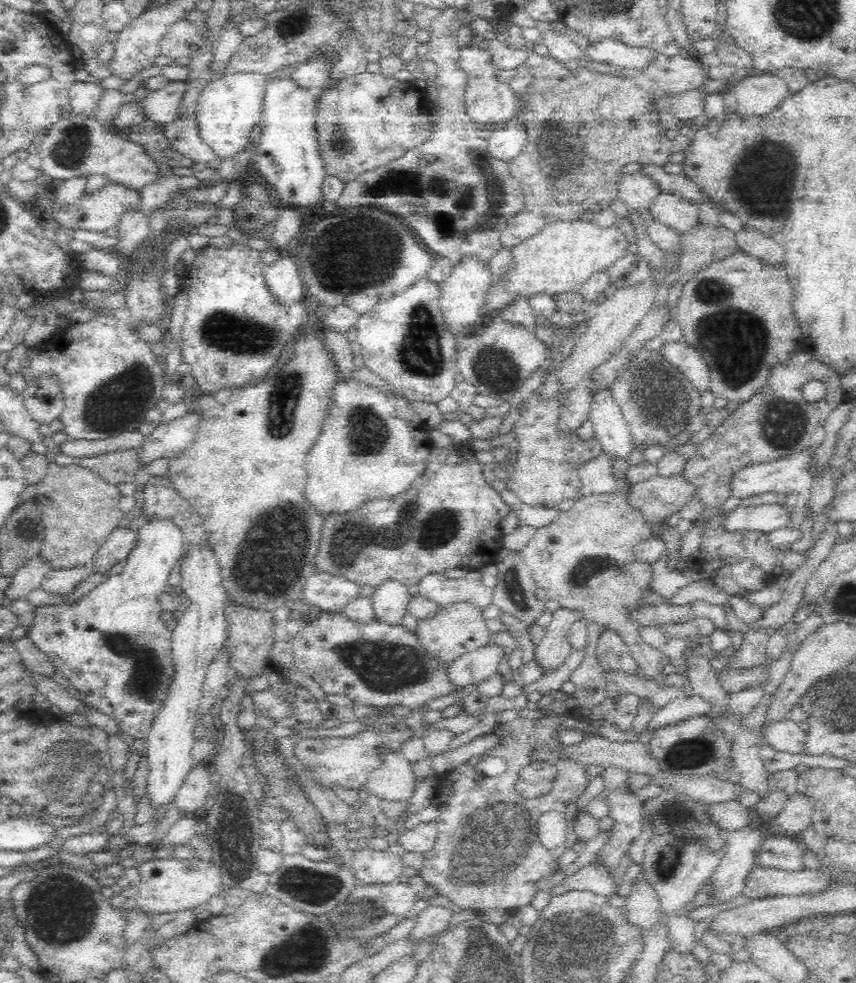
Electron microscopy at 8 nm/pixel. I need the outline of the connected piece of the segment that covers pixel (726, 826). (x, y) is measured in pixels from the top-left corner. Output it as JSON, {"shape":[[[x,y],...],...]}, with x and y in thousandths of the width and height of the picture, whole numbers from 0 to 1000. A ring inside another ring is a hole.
{"shape":[[[863,814],[831,818],[829,828],[827,829],[847,846],[864,844],[866,842],[882,838],[880,823],[869,822]]]}

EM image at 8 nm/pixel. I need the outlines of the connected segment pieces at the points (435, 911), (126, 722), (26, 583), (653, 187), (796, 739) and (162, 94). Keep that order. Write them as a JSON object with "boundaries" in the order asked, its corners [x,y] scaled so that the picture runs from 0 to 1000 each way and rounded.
{"boundaries":[[[[502,921],[491,927],[482,943],[474,954],[481,958],[489,958],[502,952],[513,951],[526,942],[528,926],[514,921]]],[[[187,529],[187,530],[173,530],[169,534],[160,539],[161,550],[159,551],[159,556],[154,558],[154,562],[150,565],[146,571],[146,576],[140,582],[140,584],[130,585],[124,592],[119,592],[117,596],[110,597],[100,605],[85,613],[70,613],[69,615],[49,615],[44,616],[40,621],[39,635],[32,641],[32,647],[37,651],[37,654],[44,659],[49,664],[51,664],[56,670],[61,673],[61,678],[72,684],[72,688],[82,694],[82,698],[86,702],[91,702],[97,708],[97,712],[109,718],[112,722],[116,722],[119,726],[125,726],[133,731],[137,737],[137,741],[143,745],[148,752],[169,752],[174,743],[178,741],[178,734],[180,730],[183,730],[182,726],[189,722],[196,710],[196,704],[201,699],[201,694],[203,694],[203,677],[202,677],[202,650],[203,644],[195,640],[194,635],[189,633],[187,626],[187,613],[186,610],[188,606],[197,601],[196,589],[199,588],[200,581],[209,574],[211,568],[214,567],[215,551],[213,550],[213,542],[210,538],[203,535],[201,530]]],[[[42,565],[37,570],[33,570],[30,575],[14,586],[12,596],[5,601],[6,612],[30,608],[37,600],[48,597],[60,581],[60,573],[49,565]]],[[[738,174],[728,177],[723,183],[721,204],[734,213],[757,213],[770,196],[768,185],[750,175]]],[[[916,731],[902,734],[890,745],[891,758],[900,758],[911,765],[937,767],[943,751],[943,742],[930,733]]],[[[199,83],[182,94],[173,94],[158,105],[175,122],[193,127],[207,121],[214,104],[214,84]]]]}

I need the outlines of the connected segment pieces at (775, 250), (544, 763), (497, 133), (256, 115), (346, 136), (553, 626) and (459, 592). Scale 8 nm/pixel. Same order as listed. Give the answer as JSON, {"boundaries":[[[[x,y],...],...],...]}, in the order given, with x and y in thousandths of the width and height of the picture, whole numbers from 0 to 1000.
{"boundaries":[[[[868,231],[859,236],[861,254],[889,264],[898,270],[912,270],[916,262],[916,253],[902,241],[881,234]]],[[[639,772],[619,774],[604,785],[600,803],[607,811],[624,813],[640,809],[650,793],[651,781]]],[[[598,120],[586,130],[575,132],[567,138],[571,160],[581,165],[596,166],[614,146],[616,134],[611,124]]],[[[304,74],[264,75],[252,78],[234,96],[228,108],[231,138],[248,151],[255,163],[272,161],[290,149],[294,131],[306,120],[313,79]]],[[[428,72],[404,79],[390,91],[379,91],[376,94],[381,96],[374,96],[369,116],[374,153],[380,162],[382,178],[398,181],[402,187],[421,177],[465,163],[479,149],[496,143],[507,128],[507,109],[500,101],[499,92],[489,92],[482,83],[467,83],[460,77],[451,78]]],[[[646,617],[640,629],[638,645],[624,659],[624,666],[620,669],[631,679],[633,686],[641,687],[652,682],[666,667],[668,660],[662,651],[664,640],[675,630],[680,630],[676,621]]],[[[548,578],[544,587],[537,589],[523,589],[519,584],[511,583],[496,587],[489,595],[489,604],[520,617],[530,613],[543,613],[560,621],[575,614],[576,601],[563,594],[563,578]]]]}

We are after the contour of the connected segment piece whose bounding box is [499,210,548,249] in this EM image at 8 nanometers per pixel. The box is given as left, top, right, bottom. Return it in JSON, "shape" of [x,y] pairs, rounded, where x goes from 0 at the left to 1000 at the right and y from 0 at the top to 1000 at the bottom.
{"shape":[[[610,214],[591,227],[583,244],[586,251],[598,253],[621,239],[629,238],[638,228],[638,221]]]}

